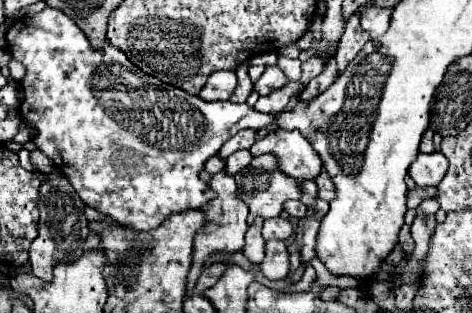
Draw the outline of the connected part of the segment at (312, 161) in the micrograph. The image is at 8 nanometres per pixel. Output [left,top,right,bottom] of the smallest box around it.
[250,131,322,179]

